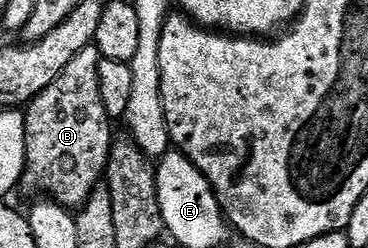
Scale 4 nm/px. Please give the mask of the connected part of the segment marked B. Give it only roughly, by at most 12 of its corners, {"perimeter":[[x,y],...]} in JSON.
{"perimeter":[[91,45],[28,103],[25,185],[80,208],[112,119]]}

